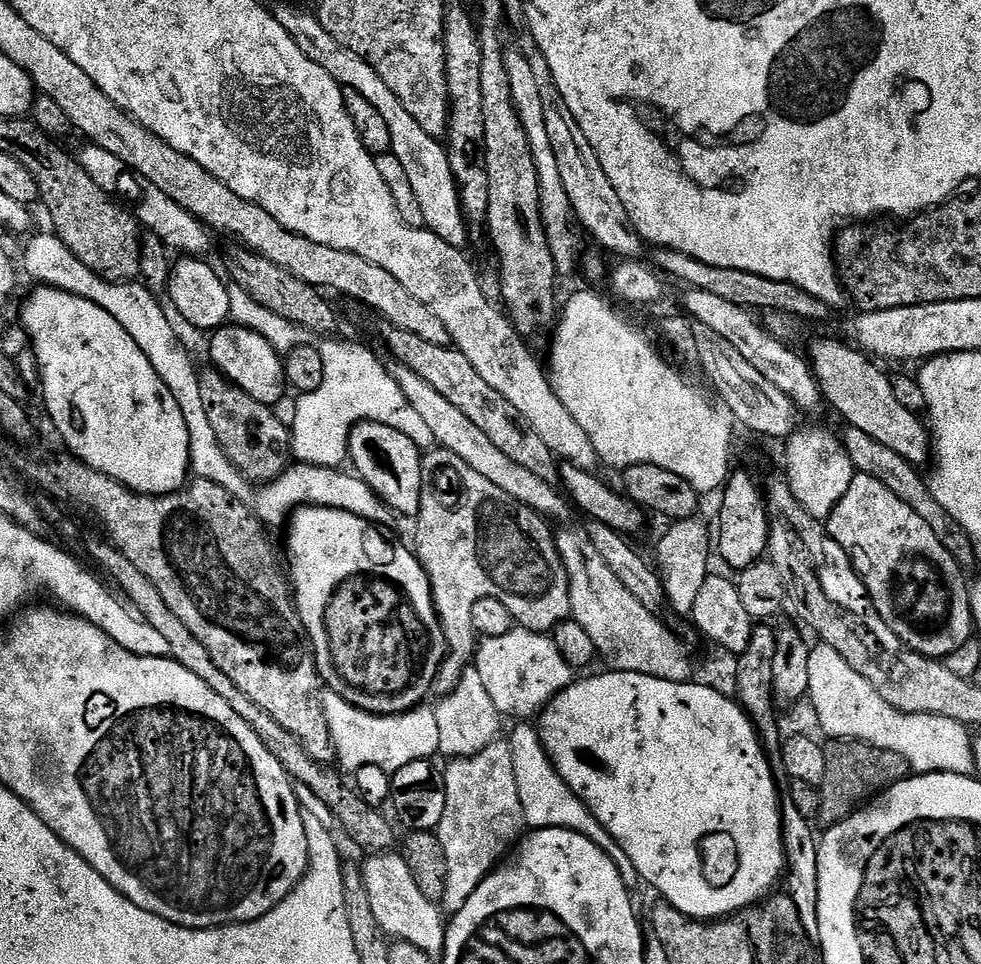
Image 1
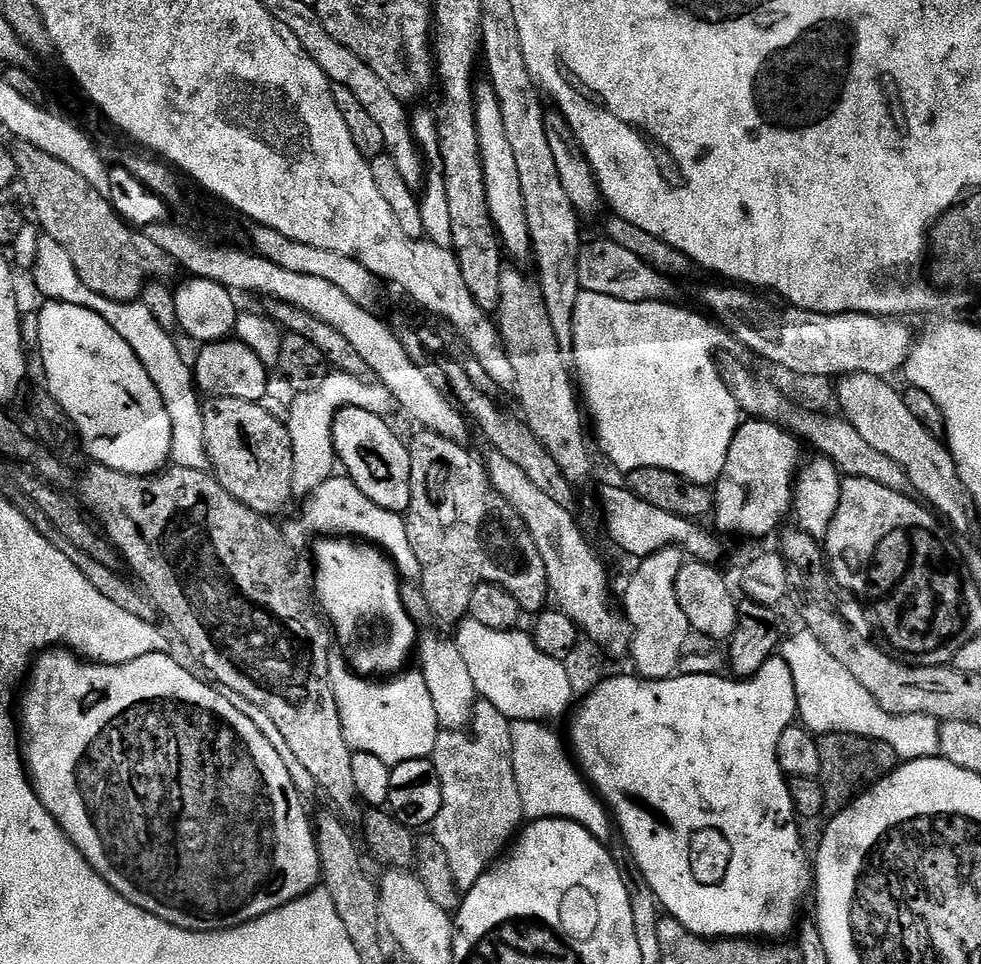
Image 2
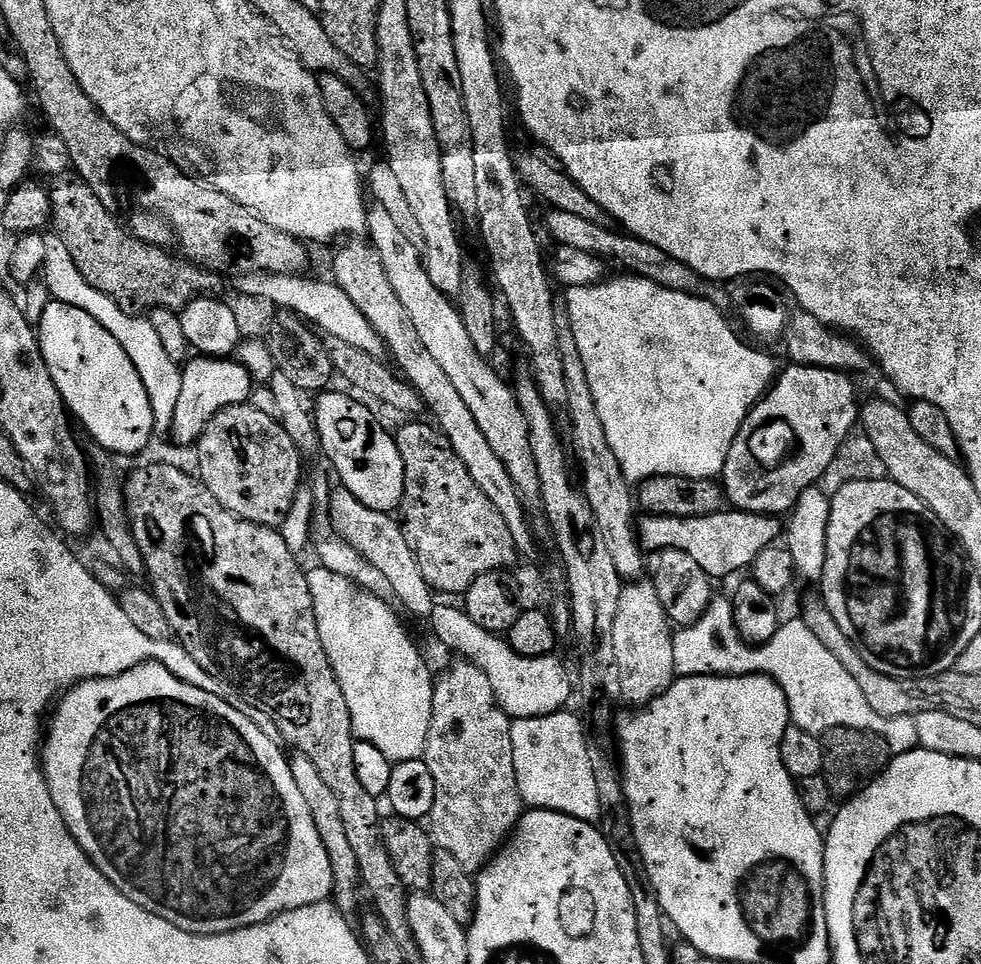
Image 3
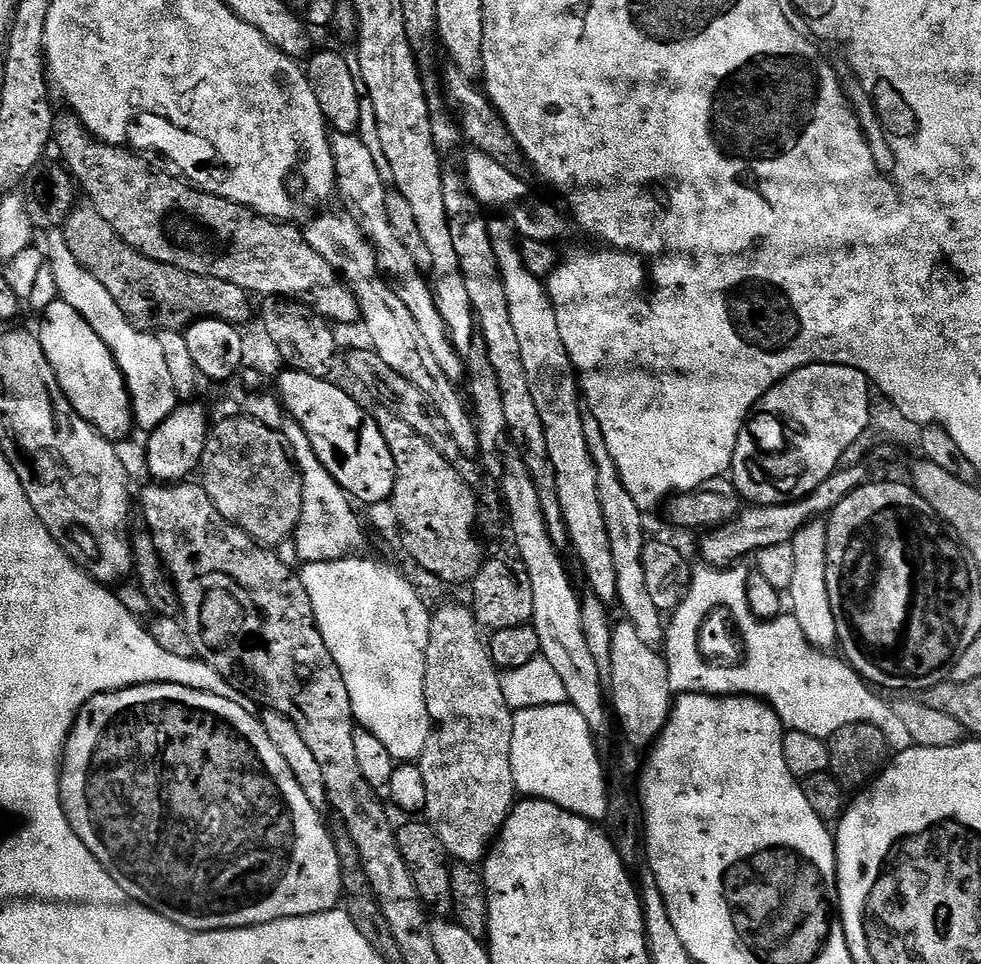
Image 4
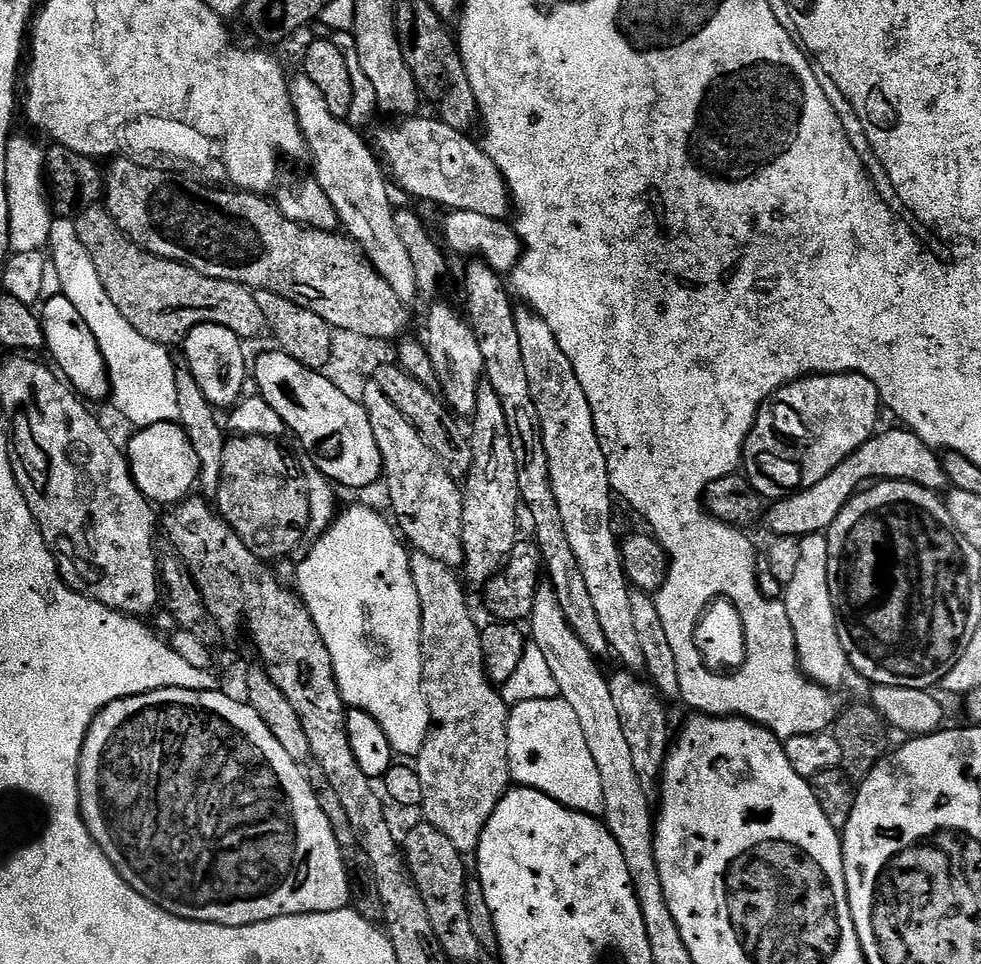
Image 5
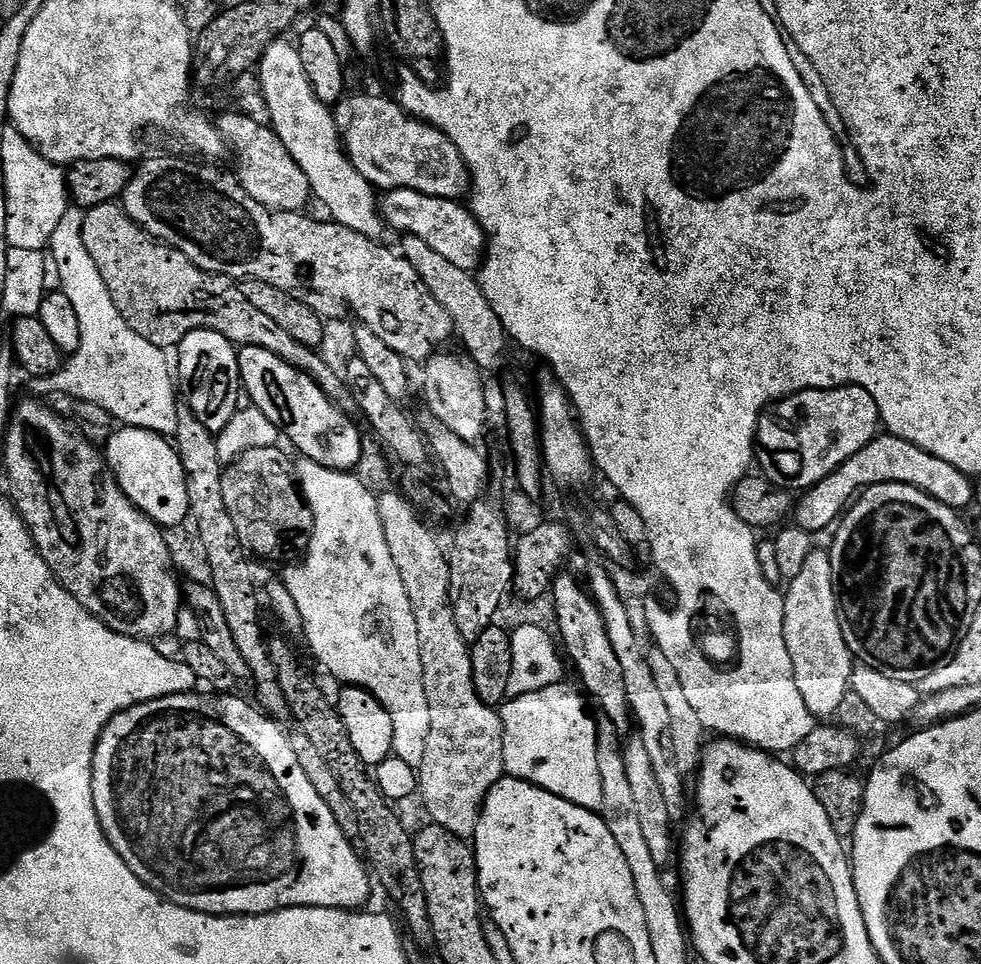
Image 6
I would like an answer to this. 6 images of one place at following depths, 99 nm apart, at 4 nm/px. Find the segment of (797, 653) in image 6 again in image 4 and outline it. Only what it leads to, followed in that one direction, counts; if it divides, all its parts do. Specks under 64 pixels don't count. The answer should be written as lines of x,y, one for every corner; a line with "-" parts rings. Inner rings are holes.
823,519
809,521
794,534
794,578
786,593
787,603
792,603
790,614
802,626
808,643
816,650
832,650
837,647
834,610
830,606
830,590
826,586
826,558
828,557
828,526

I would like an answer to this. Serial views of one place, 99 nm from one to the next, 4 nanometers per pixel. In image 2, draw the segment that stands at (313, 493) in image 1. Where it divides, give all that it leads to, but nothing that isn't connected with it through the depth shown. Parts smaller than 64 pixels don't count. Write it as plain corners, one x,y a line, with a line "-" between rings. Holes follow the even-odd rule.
41,235
38,242
38,256
30,269
30,275
36,279
36,288
48,300
61,300
74,308
89,308
98,316
106,318
126,342
138,354
138,362
150,374
150,382
158,386
158,394
162,394
162,402
166,402
166,414
170,414
170,426
172,427
172,441
170,442
171,463
177,468
186,470
209,471
208,451
204,441
204,409
202,396
196,386
193,369
184,361
178,345
172,341
173,333
169,329
158,326
154,322
154,314
146,310
146,306
139,302
125,302
111,300
105,296
94,294
86,282
74,270
74,262
70,262
70,254
54,242
54,238

